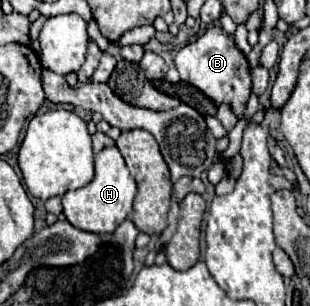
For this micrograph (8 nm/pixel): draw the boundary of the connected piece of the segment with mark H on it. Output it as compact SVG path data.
M117 146L103 148L95 156L95 178L87 186L79 190L69 190L63 196L63 214L79 230L87 230L95 234L115 232L115 228L127 220L127 214L133 208L135 192L137 192L135 180L129 174L119 148Z

